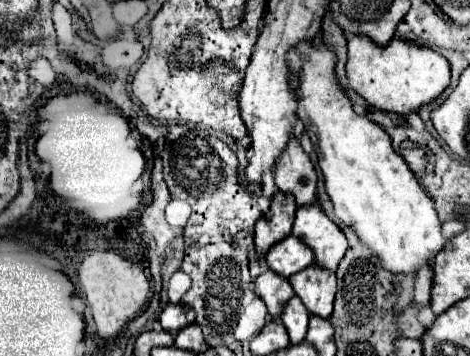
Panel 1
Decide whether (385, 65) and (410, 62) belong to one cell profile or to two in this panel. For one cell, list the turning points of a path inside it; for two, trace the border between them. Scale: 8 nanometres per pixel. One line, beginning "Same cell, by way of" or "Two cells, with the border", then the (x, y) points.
Same cell, by way of (398, 66)

